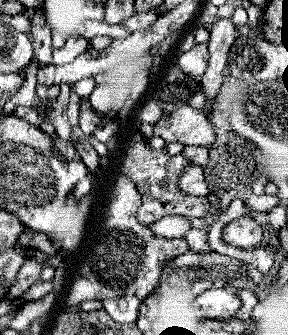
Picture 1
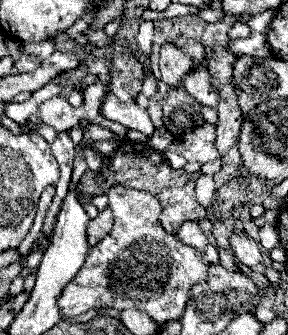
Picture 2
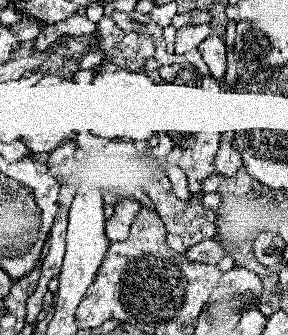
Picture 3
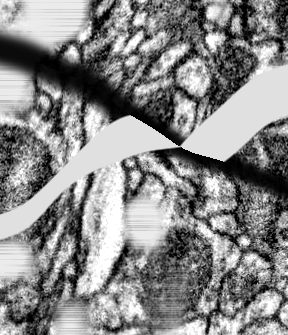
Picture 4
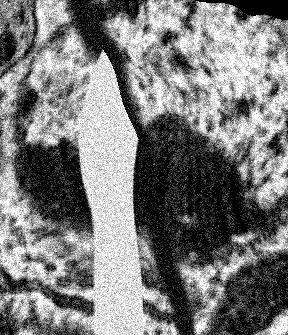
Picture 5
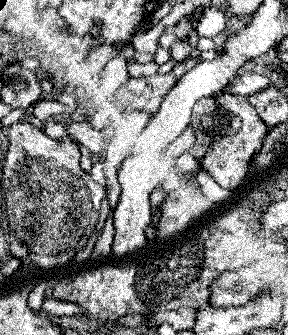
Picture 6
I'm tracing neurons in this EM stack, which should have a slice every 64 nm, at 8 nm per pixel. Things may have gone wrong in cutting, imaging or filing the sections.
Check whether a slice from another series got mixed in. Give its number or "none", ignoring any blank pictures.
5

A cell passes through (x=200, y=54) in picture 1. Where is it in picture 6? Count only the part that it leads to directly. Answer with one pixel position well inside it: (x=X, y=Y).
(x=273, y=108)

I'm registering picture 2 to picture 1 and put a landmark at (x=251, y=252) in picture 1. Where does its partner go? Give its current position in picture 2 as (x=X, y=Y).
(x=260, y=271)

